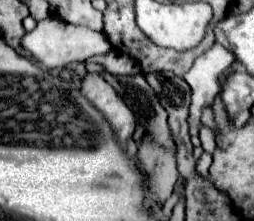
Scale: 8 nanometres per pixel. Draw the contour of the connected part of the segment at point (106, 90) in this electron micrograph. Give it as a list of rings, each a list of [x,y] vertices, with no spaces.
[[[100,74],[84,76],[82,94],[86,94],[86,98],[90,98],[90,102],[94,102],[98,110],[102,110],[102,114],[106,114],[106,120],[114,126],[118,134],[118,142],[126,146],[130,134],[136,128],[136,120],[132,110],[124,104],[122,96],[118,96],[118,92]]]

